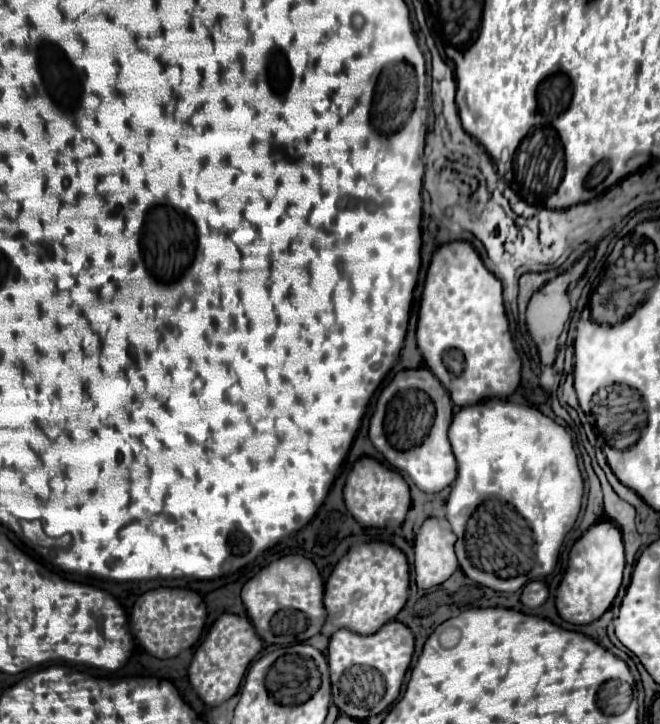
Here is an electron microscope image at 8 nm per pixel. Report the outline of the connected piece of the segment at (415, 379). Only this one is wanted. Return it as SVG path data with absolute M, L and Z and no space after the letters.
M402 370L378 396L370 424L370 440L392 468L406 472L422 492L434 494L450 486L458 474L456 458L448 442L452 416L454 406L450 396L430 370Z

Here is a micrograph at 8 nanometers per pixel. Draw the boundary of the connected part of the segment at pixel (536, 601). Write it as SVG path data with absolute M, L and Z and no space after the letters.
M528 582L522 590L522 604L532 610L542 606L546 598L548 598L548 588L544 582Z

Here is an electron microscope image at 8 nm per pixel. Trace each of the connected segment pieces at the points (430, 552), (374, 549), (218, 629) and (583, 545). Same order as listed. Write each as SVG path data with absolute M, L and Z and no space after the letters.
M428 518L414 542L416 554L416 584L422 590L444 584L456 570L456 536L436 518Z
M368 542L354 546L354 550L350 550L350 554L338 562L326 582L324 606L328 610L330 622L336 628L348 628L362 636L376 634L386 622L394 620L408 602L408 570L410 568L404 552L390 544Z
M222 614L216 620L216 624L210 628L204 642L198 646L192 658L192 664L188 668L188 680L194 692L198 694L198 698L208 706L220 706L226 700L230 700L238 692L250 662L262 648L264 648L264 642L258 638L248 618Z
M598 522L594 524L574 546L570 552L568 570L556 592L556 610L564 622L570 624L590 624L598 620L614 602L624 572L624 546L622 534L614 522Z

